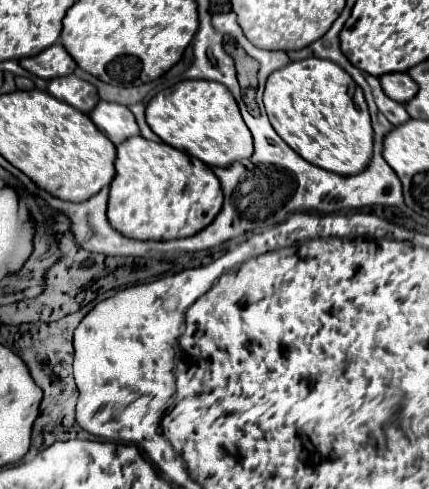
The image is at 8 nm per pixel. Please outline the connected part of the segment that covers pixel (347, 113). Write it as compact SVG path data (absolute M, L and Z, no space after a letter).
M323 58L289 62L267 78L263 102L275 132L307 162L341 176L367 168L373 152L367 102L359 84L339 64Z

